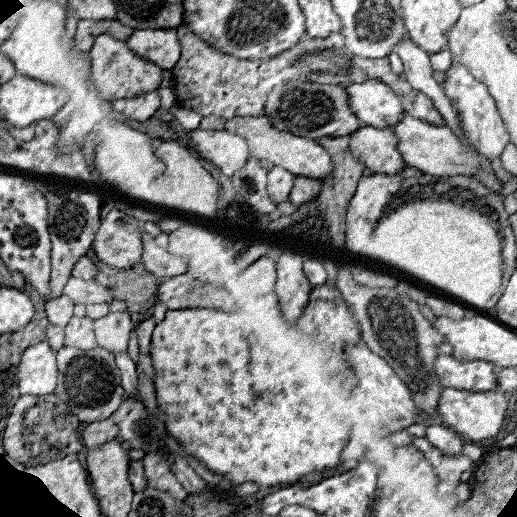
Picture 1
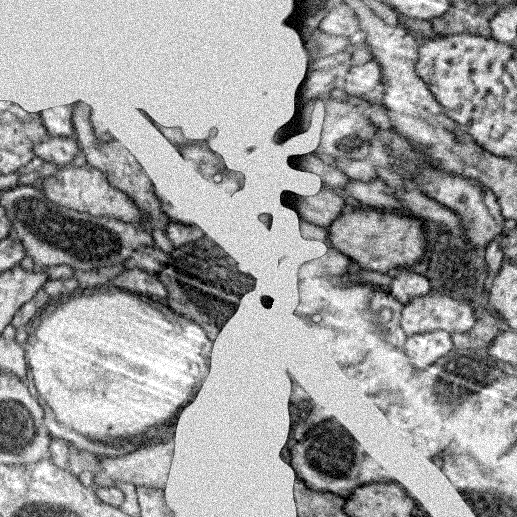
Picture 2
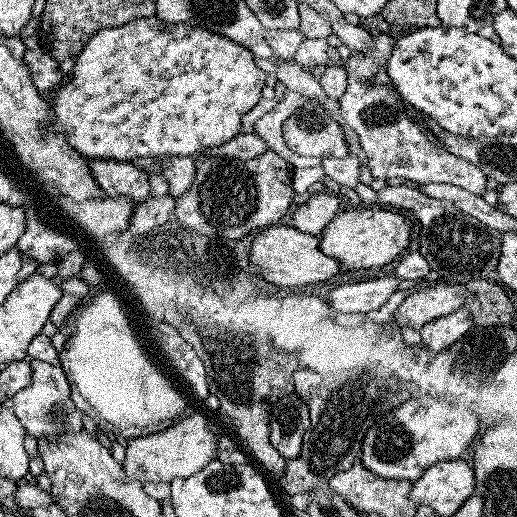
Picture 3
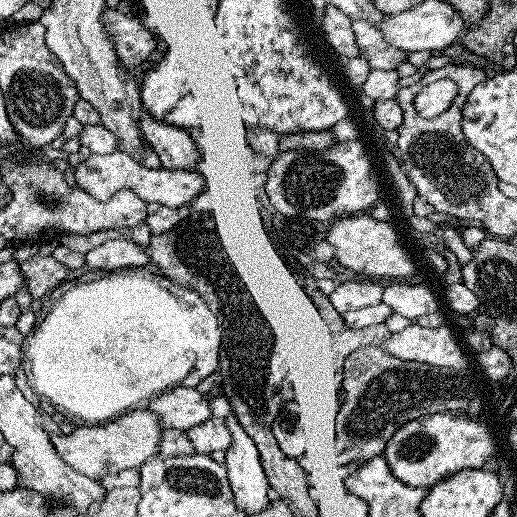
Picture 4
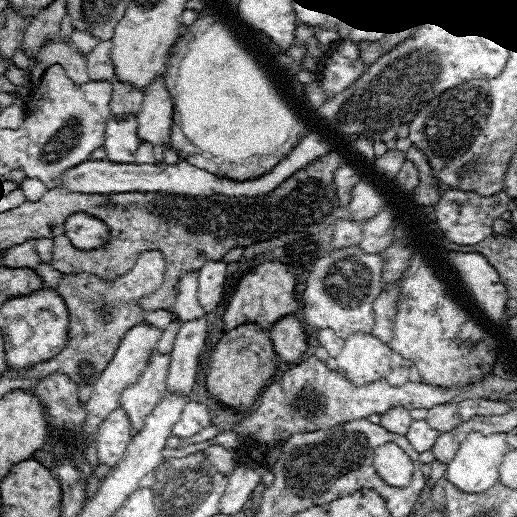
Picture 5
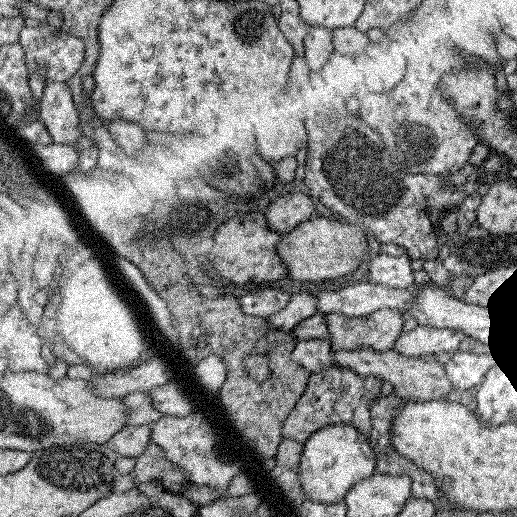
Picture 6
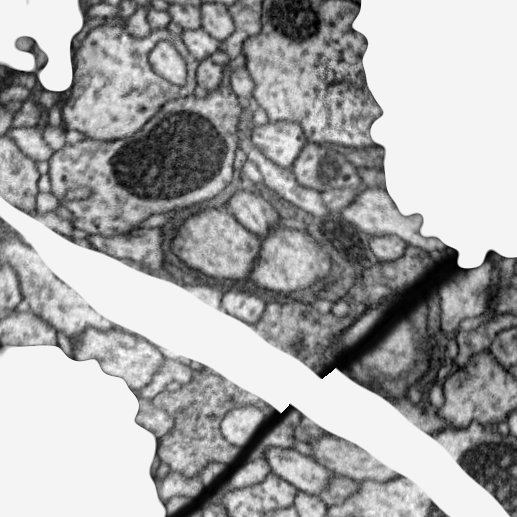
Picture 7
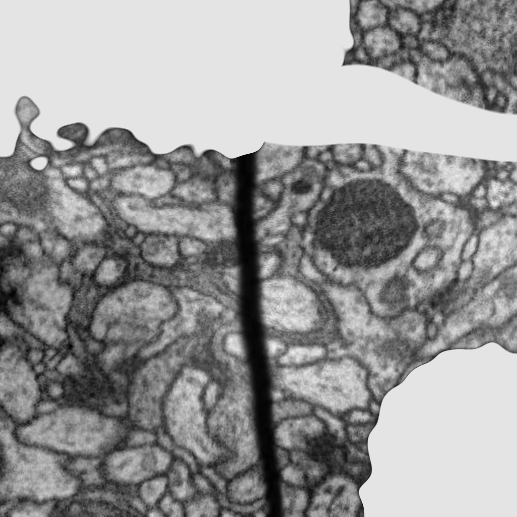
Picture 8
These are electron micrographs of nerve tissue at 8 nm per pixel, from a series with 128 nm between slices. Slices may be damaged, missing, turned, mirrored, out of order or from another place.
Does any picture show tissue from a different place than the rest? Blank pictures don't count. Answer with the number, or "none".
none

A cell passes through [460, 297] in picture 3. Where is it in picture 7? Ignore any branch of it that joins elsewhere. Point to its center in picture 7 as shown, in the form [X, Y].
[126, 361]

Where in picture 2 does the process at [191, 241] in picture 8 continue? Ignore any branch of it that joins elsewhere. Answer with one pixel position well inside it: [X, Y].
[149, 259]

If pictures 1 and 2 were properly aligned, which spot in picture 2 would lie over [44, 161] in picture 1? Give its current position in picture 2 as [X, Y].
[488, 194]

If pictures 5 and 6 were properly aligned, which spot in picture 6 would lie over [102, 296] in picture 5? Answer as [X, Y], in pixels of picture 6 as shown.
[297, 401]

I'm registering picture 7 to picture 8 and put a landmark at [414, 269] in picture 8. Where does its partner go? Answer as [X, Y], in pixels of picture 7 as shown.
[102, 200]

